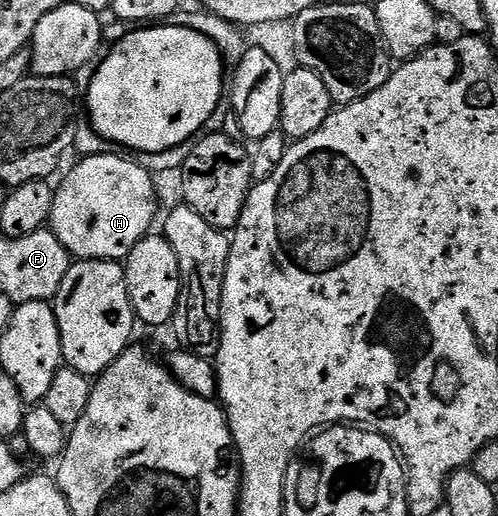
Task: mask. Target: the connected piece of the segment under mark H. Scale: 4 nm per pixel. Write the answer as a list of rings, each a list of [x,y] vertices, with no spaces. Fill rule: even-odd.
[[[110,153],[80,158],[80,163],[55,187],[55,200],[49,220],[50,230],[76,260],[126,260],[127,254],[152,230],[157,212],[155,181],[142,162],[134,163],[126,154]]]

